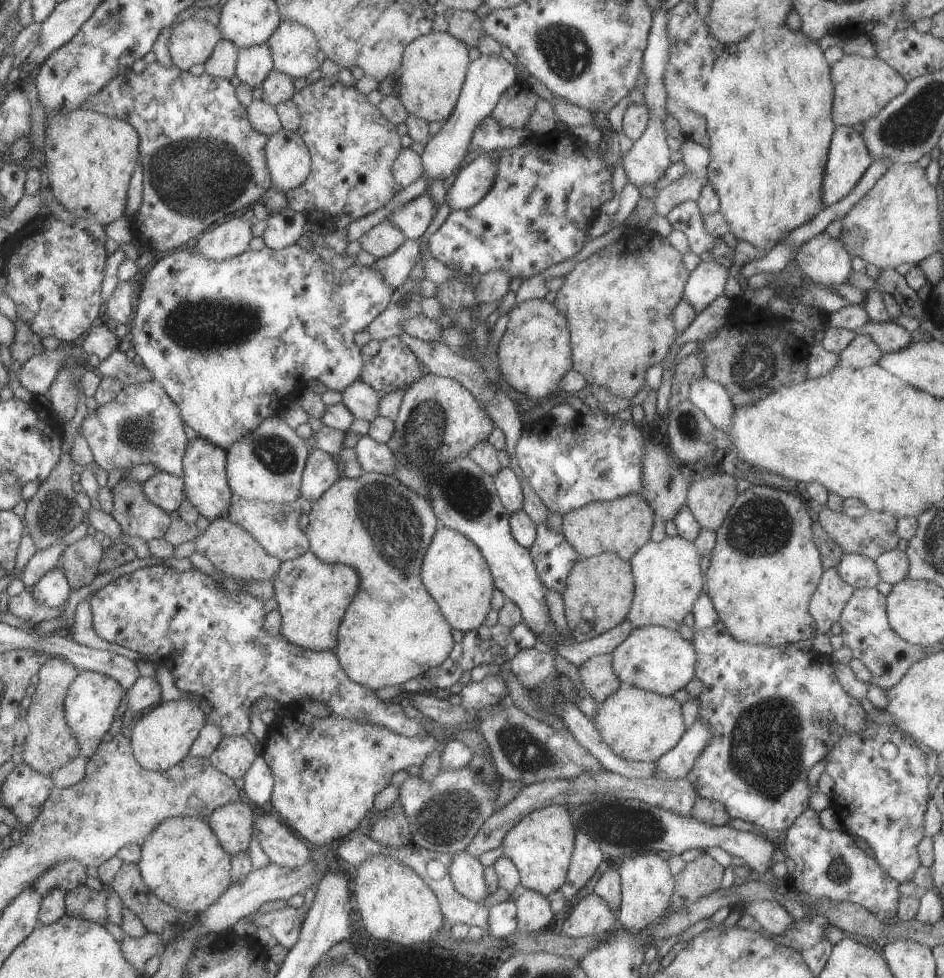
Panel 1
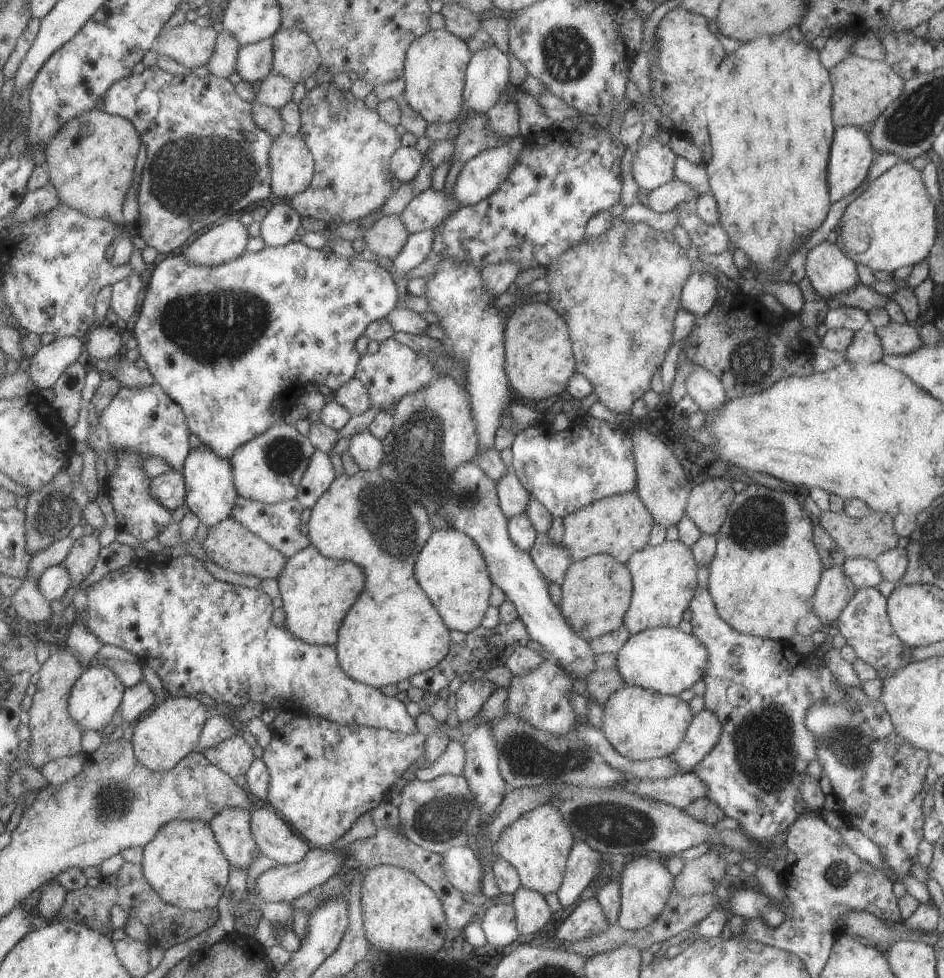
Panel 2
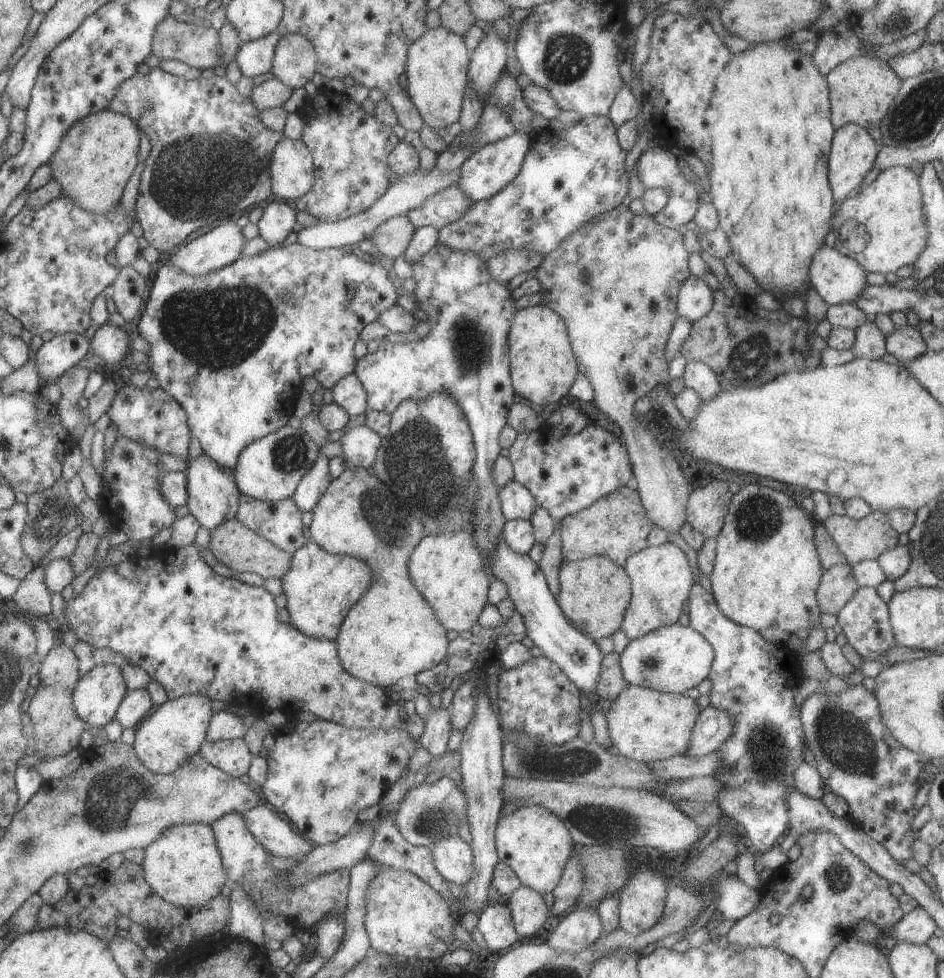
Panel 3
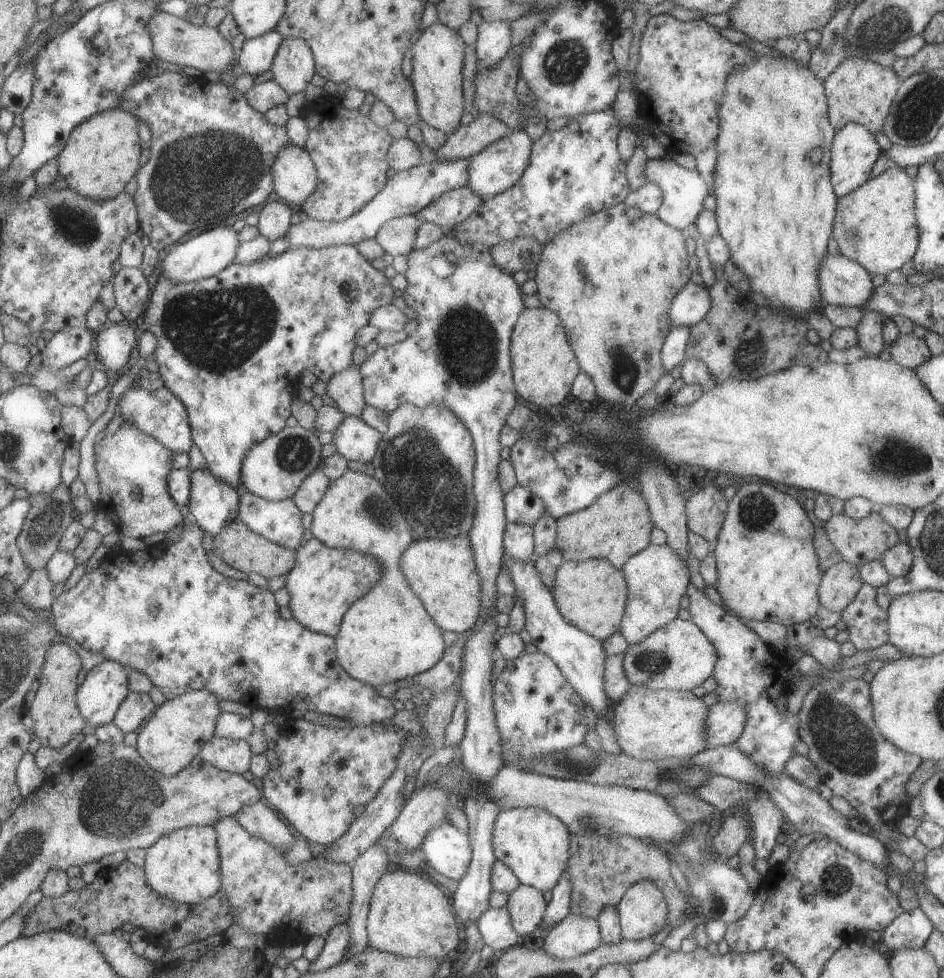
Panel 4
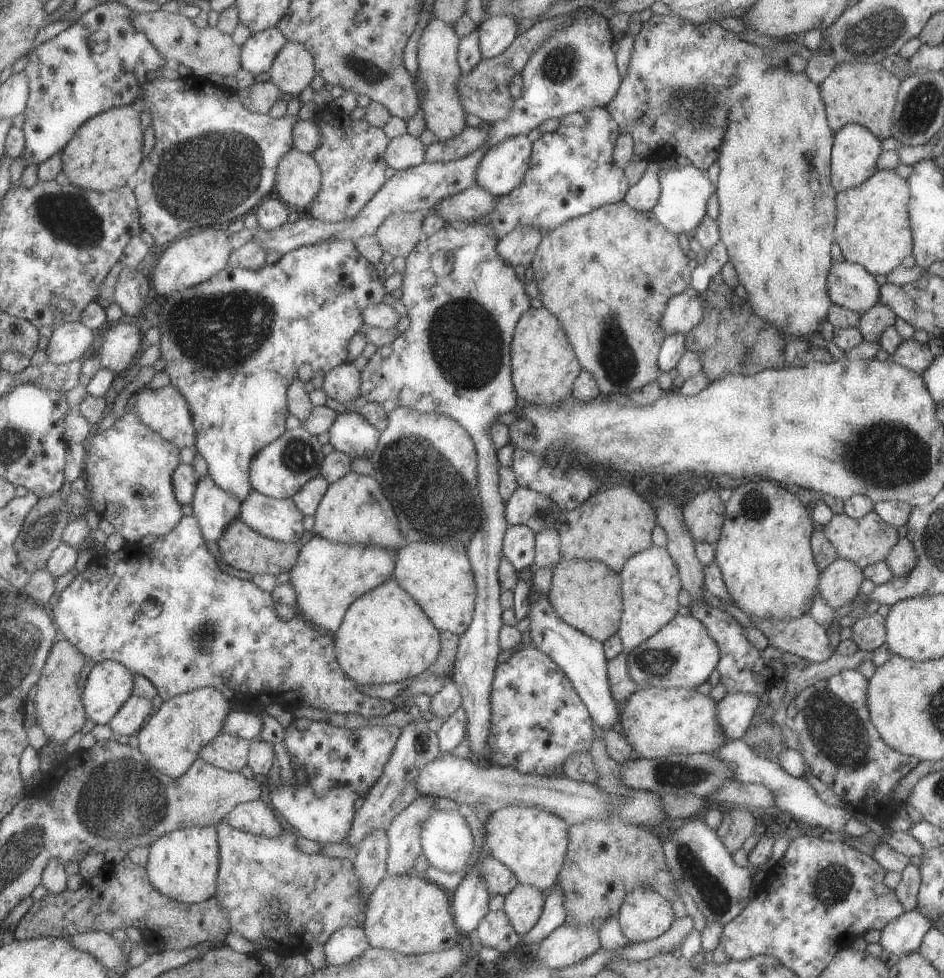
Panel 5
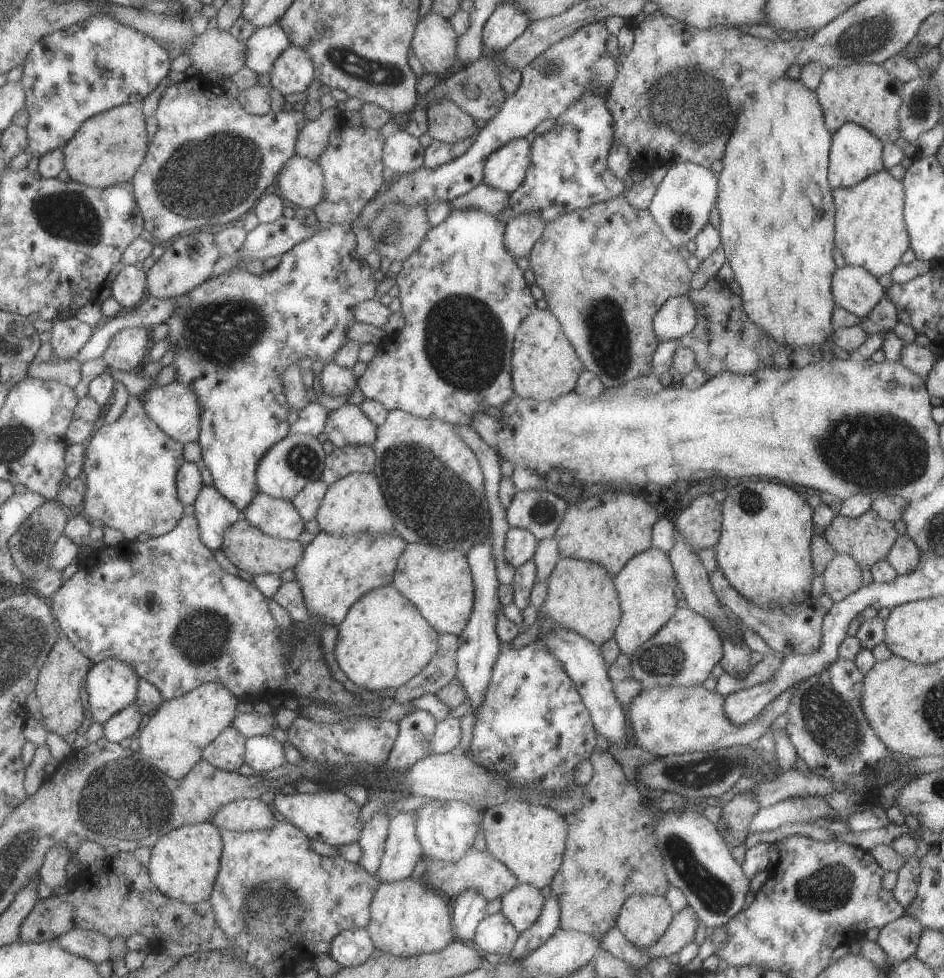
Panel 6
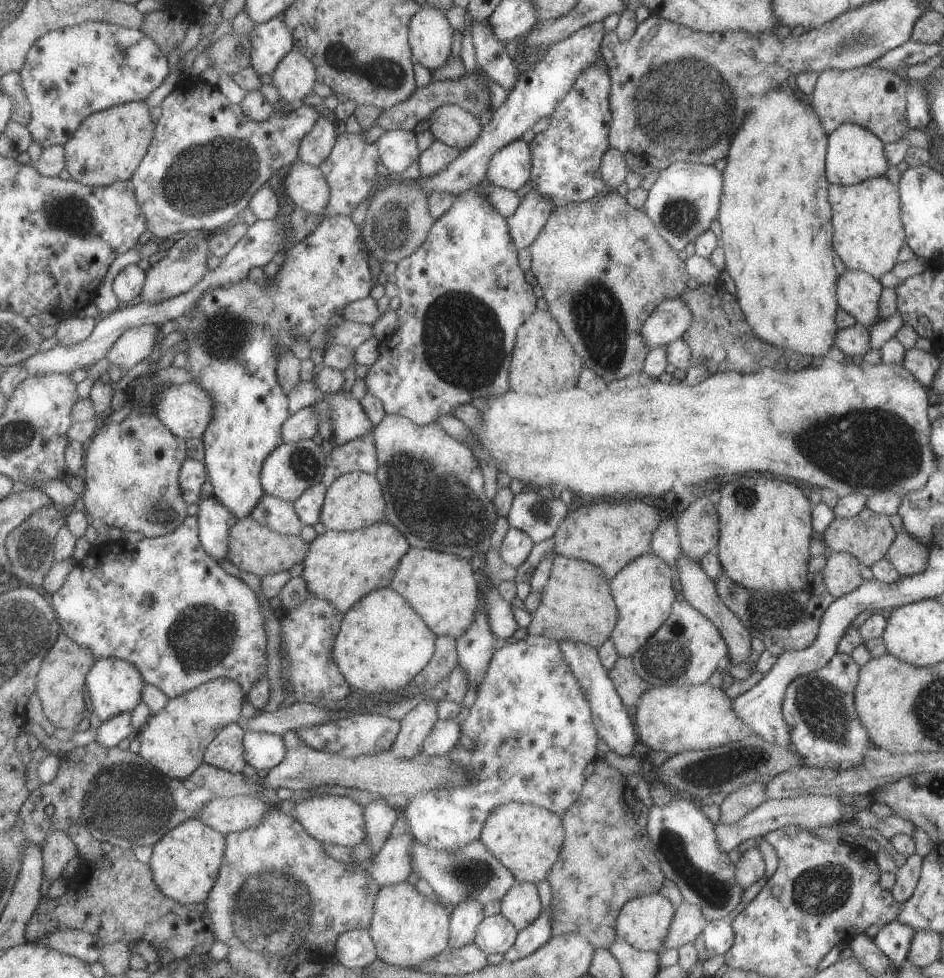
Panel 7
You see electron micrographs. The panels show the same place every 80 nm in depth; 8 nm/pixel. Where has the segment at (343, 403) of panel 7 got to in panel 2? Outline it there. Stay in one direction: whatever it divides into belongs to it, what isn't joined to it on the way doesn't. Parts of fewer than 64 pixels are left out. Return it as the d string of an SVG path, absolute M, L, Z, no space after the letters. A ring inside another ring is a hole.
M368 430L350 438L348 451L361 471L377 471L385 458L383 445Z

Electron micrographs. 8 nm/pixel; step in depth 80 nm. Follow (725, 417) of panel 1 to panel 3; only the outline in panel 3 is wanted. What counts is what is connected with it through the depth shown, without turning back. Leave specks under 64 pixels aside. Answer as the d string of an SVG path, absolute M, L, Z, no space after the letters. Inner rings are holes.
M686 361L682 378L684 388L694 390L700 402L711 400L722 391L715 373L701 361Z

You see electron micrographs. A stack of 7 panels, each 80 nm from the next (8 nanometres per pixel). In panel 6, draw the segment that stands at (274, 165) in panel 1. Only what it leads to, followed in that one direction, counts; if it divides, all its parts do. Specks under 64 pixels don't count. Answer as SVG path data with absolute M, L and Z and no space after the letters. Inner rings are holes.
M294 154L285 161L278 176L278 189L286 204L312 209L320 202L324 180L316 161Z

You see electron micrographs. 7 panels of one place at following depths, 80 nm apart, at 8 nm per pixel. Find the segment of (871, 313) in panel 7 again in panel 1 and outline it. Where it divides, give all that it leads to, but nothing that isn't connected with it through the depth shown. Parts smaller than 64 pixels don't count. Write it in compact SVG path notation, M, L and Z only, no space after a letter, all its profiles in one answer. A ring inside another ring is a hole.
M821 231L794 248L793 261L811 282L831 287L847 282L851 272L850 254L843 243Z

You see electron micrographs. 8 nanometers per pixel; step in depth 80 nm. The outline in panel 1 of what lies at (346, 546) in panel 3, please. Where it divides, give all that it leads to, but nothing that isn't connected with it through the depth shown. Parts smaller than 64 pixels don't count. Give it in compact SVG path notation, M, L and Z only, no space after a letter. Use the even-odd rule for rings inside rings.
M364 473L356 479L348 479L341 476L337 479L321 496L317 497L310 504L308 513L308 525L305 534L308 540L308 550L311 551L321 562L334 565L347 565L353 568L359 579L359 592L354 594L352 601L347 605L343 618L340 620L337 631L337 644L333 652L338 658L338 663L345 671L347 678L358 685L370 688L372 691L379 690L384 686L398 686L407 682L410 678L418 679L423 677L429 668L437 667L447 658L449 652L453 648L454 642L451 639L451 630L449 623L441 614L438 604L431 598L431 595L425 590L420 579L419 570L423 554L426 553L426 548L431 542L433 533L438 529L439 522L431 510L431 505L428 500L417 493L414 493L410 488L407 488L403 483L400 483L393 475L384 475L381 473Z

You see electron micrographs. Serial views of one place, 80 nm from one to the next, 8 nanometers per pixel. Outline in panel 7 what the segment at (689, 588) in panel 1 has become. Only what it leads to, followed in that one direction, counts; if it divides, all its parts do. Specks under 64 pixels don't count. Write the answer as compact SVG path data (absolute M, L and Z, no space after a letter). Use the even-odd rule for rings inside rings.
M653 552L630 560L610 580L610 591L618 612L610 638L619 657L631 657L669 616L675 592L673 570Z

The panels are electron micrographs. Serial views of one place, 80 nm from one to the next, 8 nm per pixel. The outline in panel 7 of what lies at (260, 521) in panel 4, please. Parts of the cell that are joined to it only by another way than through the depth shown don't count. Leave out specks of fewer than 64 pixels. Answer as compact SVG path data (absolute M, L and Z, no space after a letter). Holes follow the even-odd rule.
M265 492L249 511L248 517L280 535L299 535L303 526L292 502L278 499Z

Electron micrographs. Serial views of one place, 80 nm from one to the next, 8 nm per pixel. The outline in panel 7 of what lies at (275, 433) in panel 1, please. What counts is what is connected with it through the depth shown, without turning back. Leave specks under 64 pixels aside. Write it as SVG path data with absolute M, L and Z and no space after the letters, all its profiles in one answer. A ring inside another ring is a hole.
M311 439L294 443L279 443L264 459L260 470L263 492L278 499L293 502L304 490L322 482L326 456Z

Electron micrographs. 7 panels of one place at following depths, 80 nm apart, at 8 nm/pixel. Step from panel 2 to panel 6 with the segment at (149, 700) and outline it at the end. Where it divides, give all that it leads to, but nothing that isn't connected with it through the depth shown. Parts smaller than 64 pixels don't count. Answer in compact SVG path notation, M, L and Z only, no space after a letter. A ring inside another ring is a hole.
M135 700L101 724L103 737L112 743L118 743L122 738L131 737L133 732L139 728L139 722L141 722L142 715L139 707L137 707L138 703Z

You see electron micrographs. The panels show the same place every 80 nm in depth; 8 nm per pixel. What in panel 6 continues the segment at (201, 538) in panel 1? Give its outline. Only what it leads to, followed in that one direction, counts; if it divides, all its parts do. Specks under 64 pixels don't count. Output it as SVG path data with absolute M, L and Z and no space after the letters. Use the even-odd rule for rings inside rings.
M244 518L234 522L223 535L220 550L227 560L239 570L245 570L253 577L267 573L281 574L286 568L293 568L301 558L303 546L297 541L267 536L251 526Z

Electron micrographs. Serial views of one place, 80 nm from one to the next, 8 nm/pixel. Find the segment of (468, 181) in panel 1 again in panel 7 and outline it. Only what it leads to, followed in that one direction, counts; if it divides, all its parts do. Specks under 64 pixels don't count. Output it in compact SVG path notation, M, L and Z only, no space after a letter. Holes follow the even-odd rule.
M523 139L509 141L491 156L486 181L499 188L516 192L529 178L530 148Z

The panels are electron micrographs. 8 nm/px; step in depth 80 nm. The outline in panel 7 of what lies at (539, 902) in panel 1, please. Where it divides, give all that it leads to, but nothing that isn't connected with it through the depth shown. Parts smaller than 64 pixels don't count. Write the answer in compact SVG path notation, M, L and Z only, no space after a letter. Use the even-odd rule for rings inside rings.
M516 882L501 898L500 913L509 920L516 931L529 926L541 914L535 885Z

